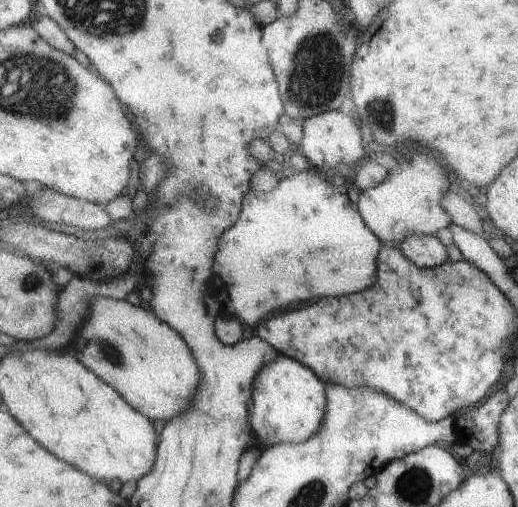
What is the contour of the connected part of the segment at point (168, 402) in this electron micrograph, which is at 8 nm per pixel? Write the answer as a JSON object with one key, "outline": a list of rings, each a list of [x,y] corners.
{"outline":[[[95,300],[91,316],[87,316],[75,341],[75,356],[117,392],[123,392],[139,412],[147,412],[153,420],[169,420],[189,406],[191,400],[187,398],[193,398],[199,384],[199,366],[185,340],[147,308],[133,306],[127,300]]]}

